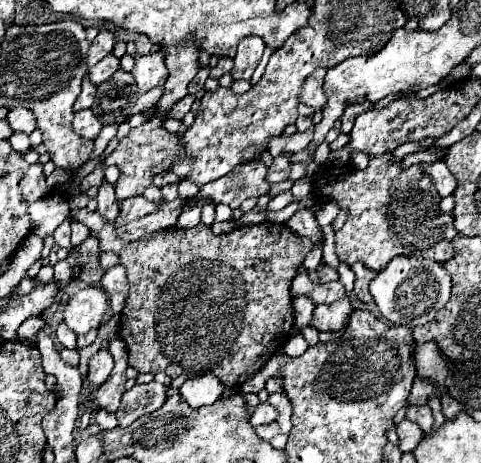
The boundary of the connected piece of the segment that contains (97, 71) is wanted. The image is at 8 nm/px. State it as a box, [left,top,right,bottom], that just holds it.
[89,53,119,85]

